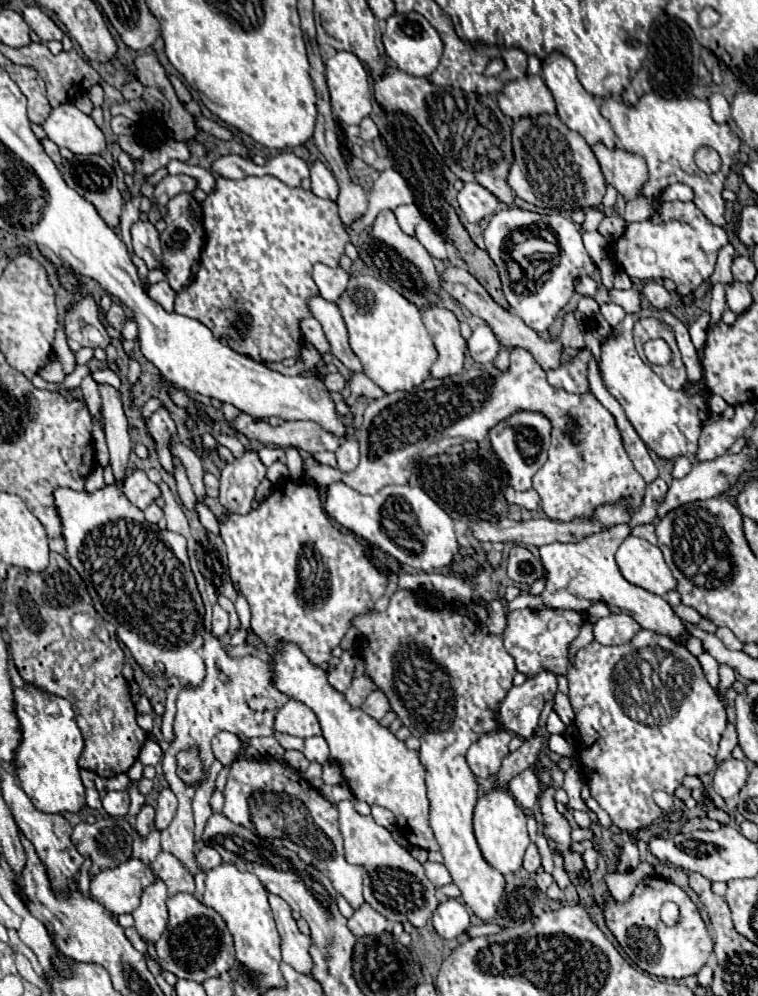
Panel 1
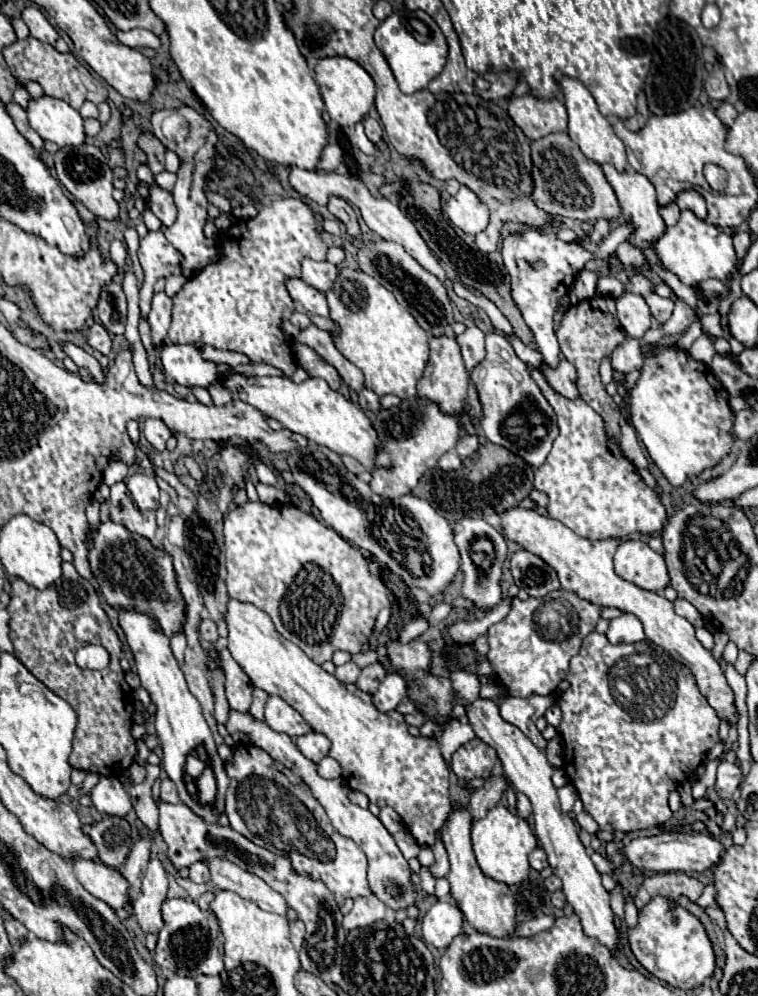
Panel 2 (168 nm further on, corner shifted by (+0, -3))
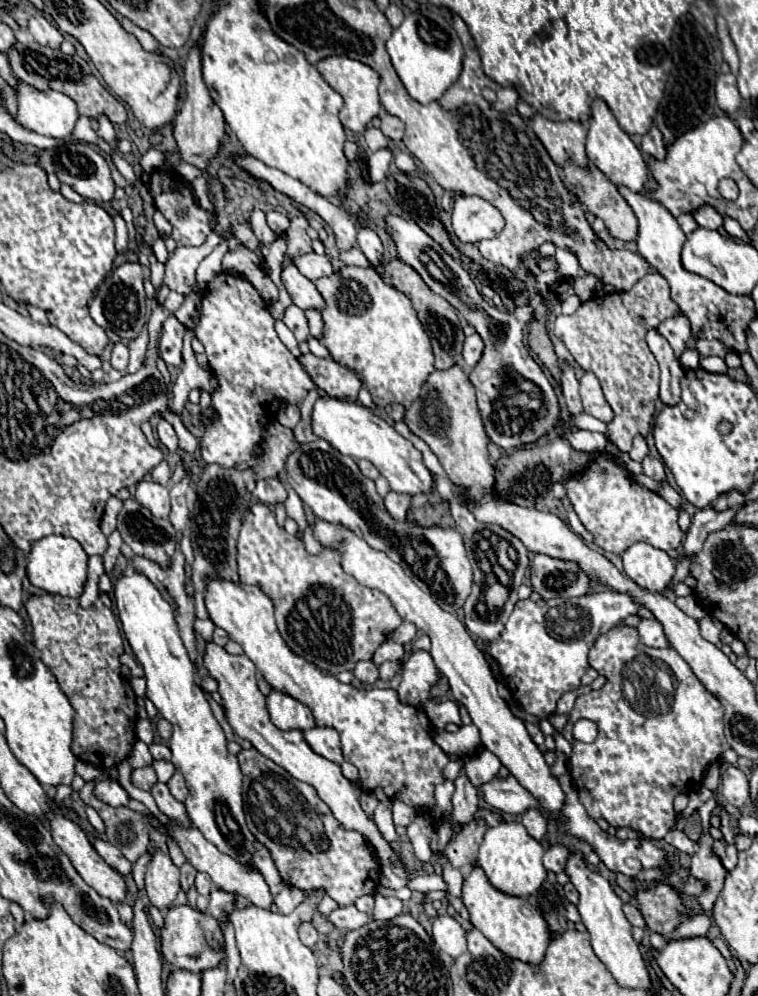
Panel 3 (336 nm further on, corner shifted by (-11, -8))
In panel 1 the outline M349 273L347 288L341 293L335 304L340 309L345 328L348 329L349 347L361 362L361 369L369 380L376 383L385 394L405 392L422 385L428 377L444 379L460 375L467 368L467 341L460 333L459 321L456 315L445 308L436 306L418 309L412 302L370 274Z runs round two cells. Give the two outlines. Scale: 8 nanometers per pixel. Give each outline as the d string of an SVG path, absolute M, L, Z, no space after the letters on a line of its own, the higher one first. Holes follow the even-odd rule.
M355 272L349 273L347 288L335 304L340 309L345 328L348 329L349 347L356 354L357 360L360 360L363 373L382 388L385 394L405 392L419 387L430 377L432 364L437 359L435 344L424 327L421 309L408 302L404 296L382 280L366 272L366 276Z
M436 306L421 309L424 327L437 351L437 359L432 364L430 377L444 379L460 375L467 368L467 341L460 333L456 315L445 308Z

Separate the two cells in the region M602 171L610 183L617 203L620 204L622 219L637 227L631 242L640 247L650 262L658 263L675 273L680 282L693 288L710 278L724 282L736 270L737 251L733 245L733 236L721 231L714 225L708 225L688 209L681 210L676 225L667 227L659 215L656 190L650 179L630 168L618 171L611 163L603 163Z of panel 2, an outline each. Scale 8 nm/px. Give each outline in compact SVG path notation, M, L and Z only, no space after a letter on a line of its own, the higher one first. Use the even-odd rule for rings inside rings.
M603 163L601 166L608 183L610 183L617 197L617 203L620 204L622 219L628 220L633 226L637 227L636 231L633 232L631 242L638 245L638 247L644 251L646 258L648 258L650 262L660 264L660 260L658 260L658 256L655 254L655 251L651 249L651 246L652 243L656 242L656 239L661 237L667 226L659 215L659 205L656 199L655 187L646 175L633 172L630 168L624 171L618 171L611 163Z
M688 209L681 210L676 225L667 227L664 233L652 243L651 249L665 269L675 273L680 282L693 288L710 278L724 282L736 270L737 251L733 245L733 236L721 231L714 225L708 225Z

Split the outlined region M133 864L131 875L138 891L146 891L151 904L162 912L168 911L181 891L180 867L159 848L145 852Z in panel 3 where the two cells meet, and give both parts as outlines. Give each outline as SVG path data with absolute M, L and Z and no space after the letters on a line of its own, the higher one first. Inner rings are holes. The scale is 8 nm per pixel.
M159 848L150 851L151 860L145 872L145 888L147 899L162 912L168 911L181 891L180 867L173 864L167 852Z
M145 852L143 856L140 856L137 861L133 864L133 869L131 870L131 875L136 883L136 887L138 891L144 890L145 888L145 872L147 872L147 864L149 864L149 860L151 860L151 853Z

